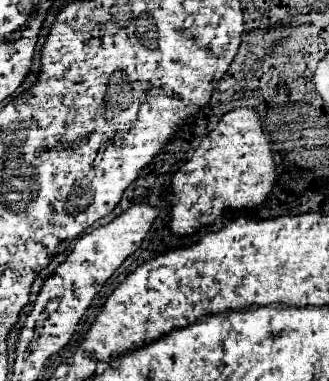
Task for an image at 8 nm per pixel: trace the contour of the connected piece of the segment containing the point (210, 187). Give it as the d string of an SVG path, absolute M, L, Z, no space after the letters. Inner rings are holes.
M248 107L230 111L220 119L218 127L200 141L192 159L186 160L172 177L172 233L192 235L218 229L222 227L222 211L260 205L272 191L274 183L274 159L256 111Z

